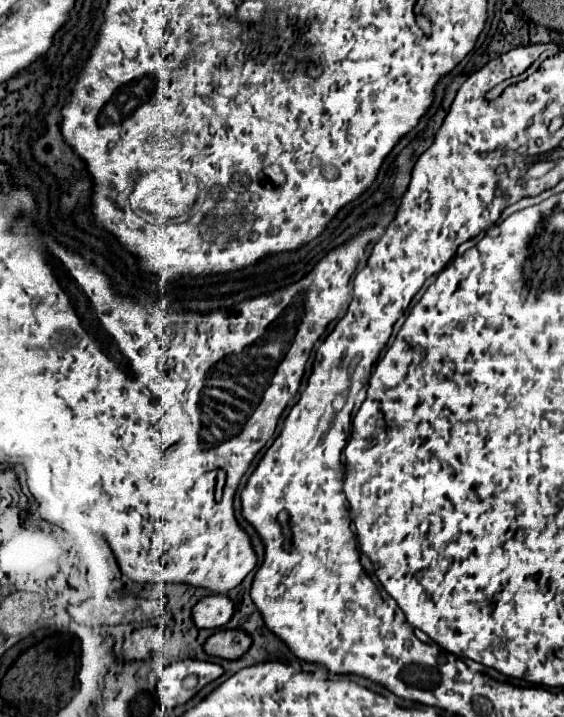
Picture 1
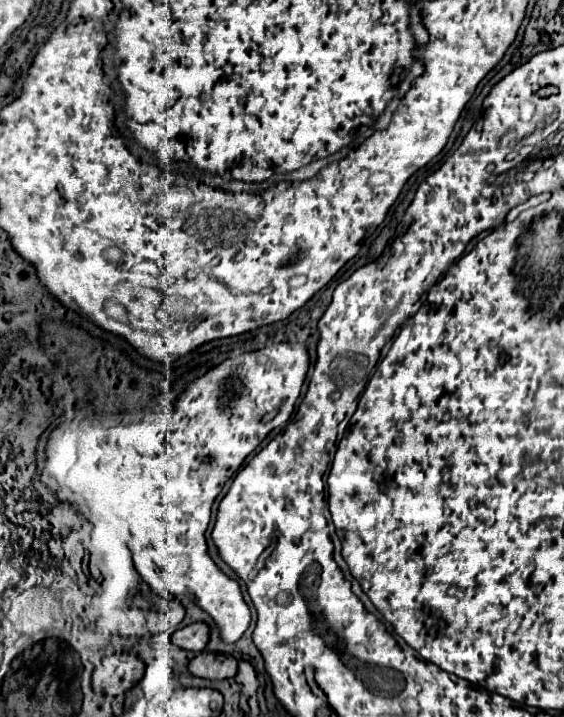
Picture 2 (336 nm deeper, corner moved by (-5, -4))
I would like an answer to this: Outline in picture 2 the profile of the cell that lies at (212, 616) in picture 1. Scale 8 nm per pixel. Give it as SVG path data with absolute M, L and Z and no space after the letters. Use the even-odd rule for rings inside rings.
M191 623L183 629L177 629L171 635L171 643L179 649L201 653L209 641L209 627L205 623Z

